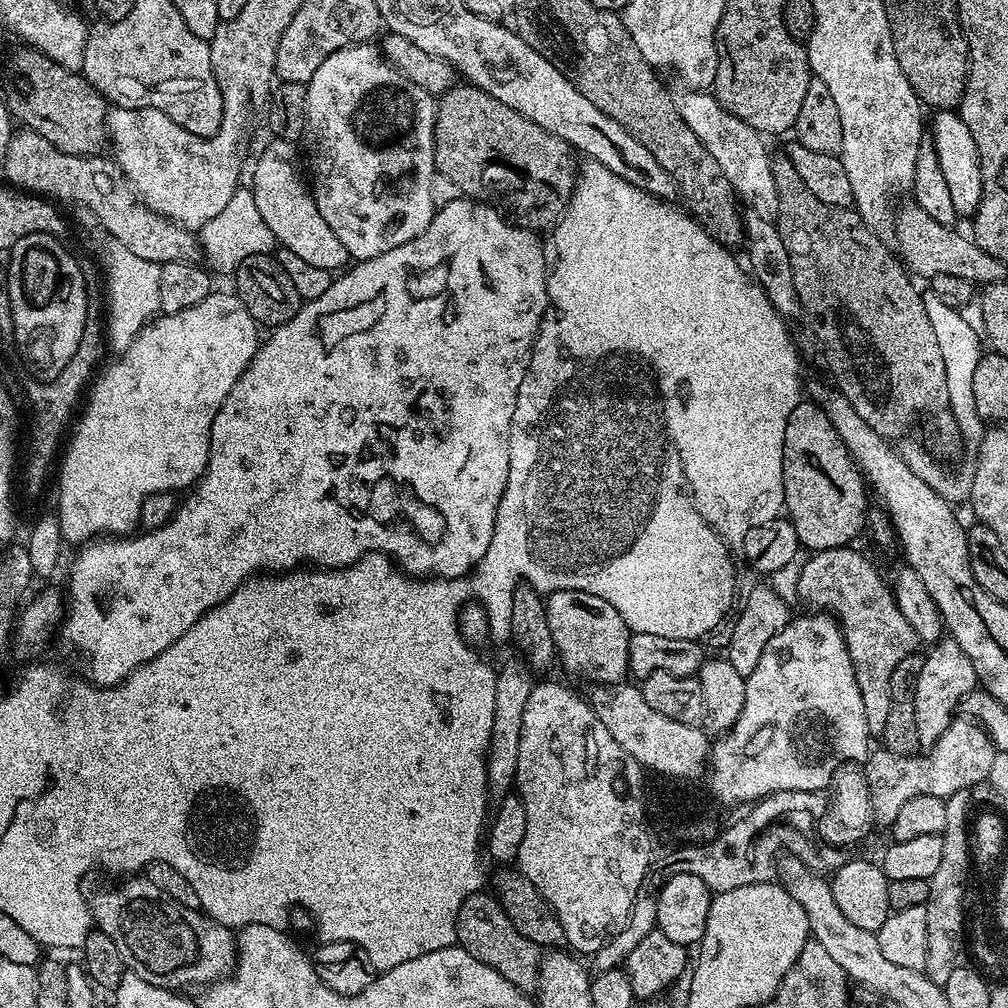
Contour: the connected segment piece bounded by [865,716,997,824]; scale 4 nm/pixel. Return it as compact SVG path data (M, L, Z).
M958 716L943 731L938 742L926 751L906 756L878 748L878 751L875 749L869 753L865 763L870 766L870 782L874 786L874 794L888 798L886 804L882 802L882 816L893 824L900 808L912 797L930 795L948 799L950 794L957 793L958 790L970 790L980 782L985 783L996 754L996 746L983 725L969 717Z

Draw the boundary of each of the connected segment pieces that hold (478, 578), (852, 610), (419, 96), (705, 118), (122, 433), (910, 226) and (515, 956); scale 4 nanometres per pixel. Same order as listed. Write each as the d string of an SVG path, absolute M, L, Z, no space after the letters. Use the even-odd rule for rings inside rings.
M608 196L608 200L604 200L604 204L596 204L596 212L584 212L584 220L576 220L576 216L572 216L572 228L580 228L580 224L584 224L584 228L616 228L616 232L612 232L612 236L608 236L608 232L604 232L604 236L596 236L596 232L592 232L592 236L557 236L557 235L556 235L556 234L555 234L555 233L554 233L554 232L552 232L552 233L551 233L551 236L550 236L550 240L551 240L551 243L552 243L552 244L553 244L553 245L554 245L554 247L556 247L556 260L555 260L555 256L554 256L554 263L553 263L553 264L552 264L552 265L551 265L551 268L550 268L550 271L549 271L549 274L548 274L548 309L547 309L547 310L546 310L546 314L545 314L545 315L544 315L544 321L542 321L542 323L541 323L541 324L540 324L540 333L538 333L538 335L537 335L537 336L536 336L536 341L535 341L535 342L534 342L534 346L533 346L533 347L532 347L532 357L531 357L531 358L530 358L530 366L529 366L529 367L528 367L528 369L527 369L527 370L526 370L526 378L522 378L522 386L518 386L518 402L517 402L517 403L516 403L516 405L515 405L515 406L514 406L514 418L513 418L513 419L512 419L512 421L511 421L511 422L510 422L510 474L509 474L509 475L508 475L508 481L507 481L507 482L506 482L506 490L505 490L505 491L504 491L504 493L503 493L503 494L502 494L502 502L501 502L501 503L500 503L500 505L499 505L499 506L498 506L498 514L497 514L497 515L496 515L496 521L495 521L495 522L494 522L494 538L490 538L490 546L486 546L486 554L485 554L485 555L484 555L484 556L483 556L483 557L482 557L482 559L481 559L481 560L479 560L479 561L478 561L478 562L477 562L477 563L476 563L476 567L475 567L475 569L474 569L474 571L473 571L473 572L472 572L472 573L471 573L471 576L470 576L470 581L471 581L471 580L472 580L472 592L473 592L473 594L474 594L474 595L476 595L476 596L473 596L473 597L474 597L474 600L475 600L475 603L478 603L478 604L483 604L483 605L484 605L484 609L485 609L485 610L486 610L486 614L487 614L487 615L488 615L488 631L489 631L489 633L491 633L491 635L492 635L492 636L493 636L493 637L495 637L495 639L496 639L496 636L497 636L497 638L498 638L498 639L500 639L500 640L505 640L505 641L507 641L507 640L508 640L508 639L509 639L509 636L510 636L510 633L511 633L511 631L512 631L512 611L513 611L513 610L514 610L514 590L515 590L515 589L516 589L516 588L518 588L518 587L520 587L520 585L521 585L521 583L522 583L522 582L523 582L523 583L525 583L525 584L528 584L528 585L530 585L530 587L532 587L532 588L533 588L533 590L534 590L534 591L536 591L536 592L539 592L539 593L541 593L541 594L551 594L551 593L553 593L553 592L557 592L557 591L558 591L558 590L582 590L582 591L583 591L583 592L585 592L585 593L586 593L586 594L598 594L598 598L606 598L606 602L610 602L610 606L614 606L614 610L618 610L618 614L622 614L622 618L623 618L623 619L624 619L624 621L625 621L625 622L626 622L626 626L627 626L627 627L628 627L628 631L629 631L629 632L631 632L631 633L633 633L633 632L641 632L641 633L642 633L642 634L659 634L659 636L661 636L661 637L662 637L662 638L682 638L682 639L683 639L683 640L694 640L694 641L699 641L699 640L700 640L700 639L701 639L701 638L704 638L704 637L700 637L700 636L704 636L704 635L706 635L706 634L707 634L707 632L712 632L712 631L714 631L714 630L715 630L715 628L716 628L716 627L718 627L718 626L719 626L719 624L720 624L720 623L722 623L722 622L723 622L723 620L724 620L724 619L726 619L726 618L727 618L727 616L728 616L728 611L730 611L730 610L731 610L731 608L732 608L732 607L734 607L734 608L733 608L733 609L735 609L735 608L736 608L736 607L737 607L737 604L738 604L738 598L737 598L737 602L736 602L736 567L738 567L738 566L739 566L739 567L741 567L741 565L743 565L743 564L744 564L744 539L745 539L745 538L746 538L746 534L747 534L747 533L748 533L748 532L749 532L749 530L751 530L751 528L753 528L753 527L754 527L754 526L762 526L762 522L766 522L766 521L767 521L767 520L775 520L775 519L777 519L777 517L779 517L779 516L780 516L780 515L781 515L781 512L782 512L782 509L783 509L783 508L784 508L784 471L783 471L783 470L782 470L782 462L783 462L783 461L784 461L784 439L785 439L785 438L786 438L786 422L787 422L787 421L788 421L788 419L789 419L789 418L790 418L790 414L794 414L794 406L798 406L798 405L799 405L799 404L800 404L800 402L801 402L801 400L788 400L788 364L792 364L792 360L802 360L802 356L801 356L801 353L800 353L800 352L799 352L799 351L798 351L798 352L797 352L797 353L796 353L796 355L794 355L794 356L792 356L792 354L793 354L793 353L794 353L794 352L795 352L795 351L796 351L796 350L798 350L798 344L797 344L797 343L795 343L795 342L794 342L794 341L792 341L792 340L791 340L791 338L790 338L790 337L788 337L788 328L787 328L787 326L786 326L786 325L784 325L784 323L786 323L786 320L785 320L785 317L784 317L784 316L783 316L783 315L781 315L781 313L780 313L780 312L779 312L779 311L778 311L778 308L777 308L777 305L774 305L774 304L772 304L772 303L771 303L771 302L770 302L770 298L769 298L769 297L768 297L768 296L767 296L767 294L765 294L765 293L764 293L764 291L763 291L763 290L762 290L762 289L761 289L761 288L760 288L760 286L759 286L759 284L757 284L757 283L756 283L756 281L755 281L755 279L753 279L753 277L752 277L752 276L751 276L751 275L749 275L749 273L748 273L748 272L747 272L747 271L744 271L744 272L745 272L745 273L744 273L744 272L740 272L740 264L739 264L739 262L738 262L738 261L736 261L736 260L735 260L735 258L734 258L734 257L732 257L732 256L735 256L735 255L733 255L733 253L732 253L732 252L731 252L731 251L729 251L729 249L727 249L727 248L725 248L725 247L724 247L724 245L722 245L722 244L719 244L719 243L718 243L718 241L716 241L716 239L715 239L715 238L714 238L714 237L712 237L712 235L711 235L711 234L710 234L710 233L709 233L709 232L708 232L708 231L706 231L706 229L705 229L705 228L704 228L704 227L702 227L702 226L701 226L701 225L700 225L700 222L699 222L699 220L697 220L697 219L695 219L695 218L693 218L693 217L692 217L692 216L691 216L691 215L689 215L689 213L688 213L688 212L687 212L687 211L684 211L684 210L681 210L681 209L680 209L680 208L679 208L679 207L675 207L675 209L674 209L674 211L673 211L673 212L668 212L668 207L667 207L667 208L660 208L660 212L636 212L636 216L632 216L632 212L616 212L616 216L612 216L612 208L628 208L628 204L620 204L620 196ZM780 404L788 404L788 412L780 412Z
M845 546L842 548L831 548L830 550L822 550L821 552L813 552L807 558L808 561L800 568L800 577L796 580L796 592L808 604L813 604L813 609L827 610L829 613L835 615L839 626L840 633L844 635L846 642L846 650L850 654L850 662L854 666L854 678L858 678L858 690L862 690L862 706L866 706L866 722L868 723L869 733L880 734L883 733L886 726L886 718L890 711L890 674L894 674L894 666L898 666L898 662L902 662L907 656L913 655L917 651L918 641L916 638L916 631L914 626L910 626L910 622L906 622L906 618L902 618L902 610L898 610L896 605L896 597L893 589L886 581L880 577L880 572L863 556L860 552L855 552L855 547Z
M372 42L352 44L349 48L343 48L334 54L330 54L330 58L326 58L326 62L322 62L322 66L318 66L318 70L314 70L314 78L310 78L307 82L308 101L306 102L306 110L308 111L308 123L306 139L308 138L308 164L306 160L306 168L310 173L312 197L318 206L318 214L322 214L322 218L326 218L330 230L334 230L334 234L338 234L338 242L342 242L342 246L346 246L349 257L356 262L374 258L389 248L388 227L391 226L392 219L395 216L404 216L408 212L407 235L409 237L422 234L426 230L426 226L430 226L434 211L434 205L430 198L430 182L438 174L434 162L437 97L430 95L426 90L422 90L422 86L414 86L414 82L410 82L410 78L406 78L396 67L388 63L384 59L383 51L377 45L375 48L374 45L375 43Z
M684 90L681 96L675 97L675 101L678 114L682 114L682 122L686 122L686 126L690 126L694 134L698 134L698 142L702 142L702 146L710 150L714 162L722 166L722 174L726 174L726 178L732 183L737 197L744 199L745 196L760 210L775 209L778 190L774 186L772 156L764 145L765 137L742 122L742 118L730 114L730 110L723 108L711 91Z
M213 291L211 296L207 296L198 306L190 306L190 310L181 312L170 312L160 314L155 317L143 330L136 335L134 342L119 357L117 364L112 364L104 372L104 377L100 381L91 385L87 393L86 401L88 405L79 413L75 421L76 433L72 436L72 441L68 444L68 453L64 456L64 465L60 468L60 512L58 519L62 526L62 534L69 545L83 545L97 538L124 538L137 531L140 523L140 503L150 494L159 492L176 492L184 488L188 490L193 487L208 469L208 459L210 458L210 438L212 437L212 427L214 418L226 402L230 390L234 390L234 382L246 371L252 359L256 356L256 350L262 343L262 336L259 336L256 320L242 306L242 302L231 292Z
M915 203L901 207L896 214L896 230L894 233L894 244L898 249L898 256L906 265L907 271L913 277L925 276L931 278L938 274L955 274L957 278L966 278L974 286L985 284L996 284L999 280L1005 279L1006 266L998 262L986 250L976 245L975 240L955 232L955 227L934 222L926 210L917 207Z
M481 890L470 894L466 905L466 918L461 918L456 924L456 938L459 947L466 949L478 962L486 962L502 978L514 982L523 992L529 994L537 991L540 982L540 957L542 949L540 945L530 942L530 938L522 938L518 930L514 930L514 922L506 918L499 900L495 895Z

